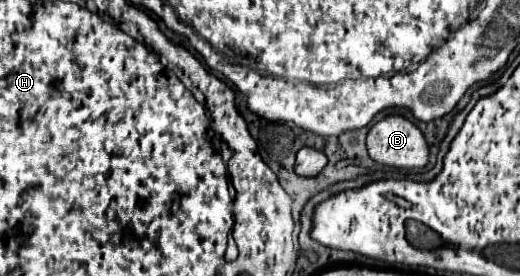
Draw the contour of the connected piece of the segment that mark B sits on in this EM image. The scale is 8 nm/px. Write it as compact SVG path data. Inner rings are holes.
M389 115L371 127L367 151L375 163L397 169L417 169L429 161L429 147L423 133L401 115Z

